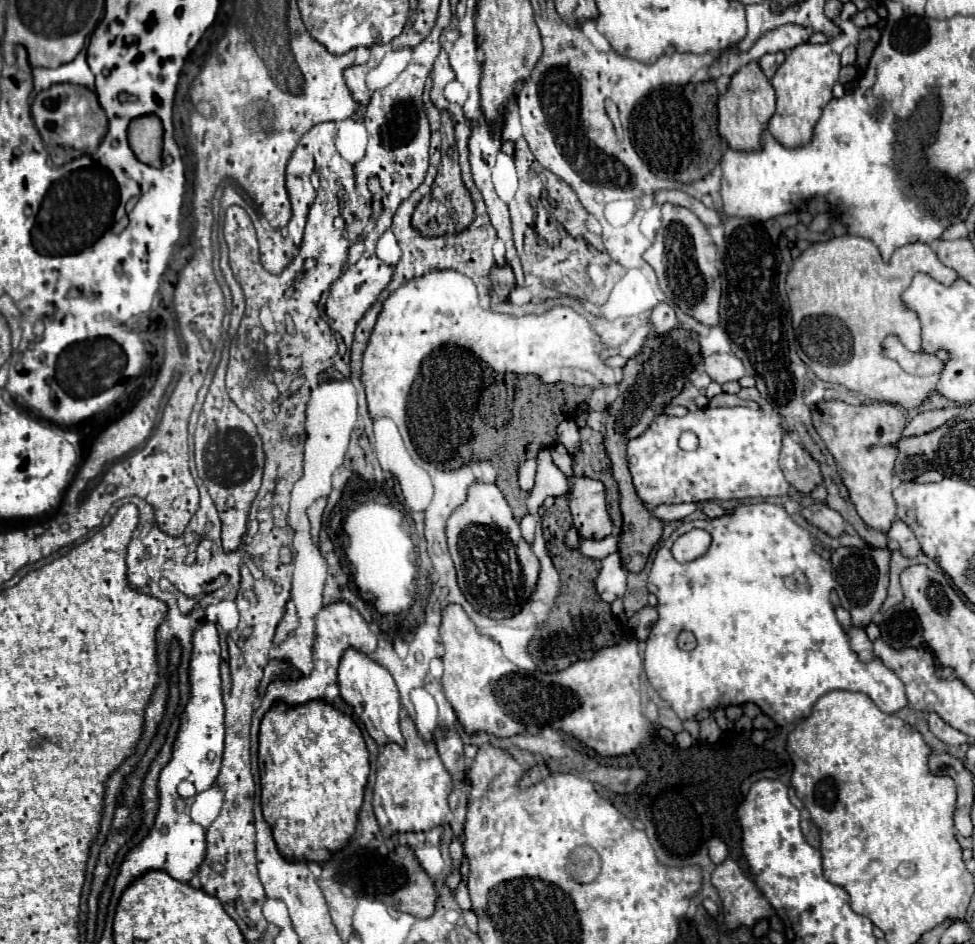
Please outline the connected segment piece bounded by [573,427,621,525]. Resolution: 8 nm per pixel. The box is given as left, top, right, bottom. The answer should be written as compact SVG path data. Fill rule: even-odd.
M583 427L581 431L581 451L573 457L573 471L581 477L599 479L607 489L607 505L613 517L613 523L621 525L621 509L619 509L619 487L613 479L609 457L605 453L603 437L591 427Z

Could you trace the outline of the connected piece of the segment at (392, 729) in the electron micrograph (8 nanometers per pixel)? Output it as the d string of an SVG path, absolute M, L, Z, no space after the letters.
M347 649L339 665L339 689L341 689L343 701L353 707L355 715L361 719L367 733L375 739L379 747L387 743L397 743L401 747L405 745L405 739L399 729L399 713L401 713L399 691L387 669L371 661L367 655L355 649Z

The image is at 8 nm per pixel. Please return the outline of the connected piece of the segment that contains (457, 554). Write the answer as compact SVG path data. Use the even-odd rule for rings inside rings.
M485 483L471 485L467 501L447 521L447 539L449 539L449 553L457 569L459 587L465 599L473 605L473 609L495 621L517 615L535 591L535 585L539 579L539 561L531 545L523 539L519 531L519 523L513 519L511 509L503 493L497 489L497 485L485 485Z

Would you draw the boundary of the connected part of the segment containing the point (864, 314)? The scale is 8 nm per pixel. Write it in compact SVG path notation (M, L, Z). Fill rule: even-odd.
M853 235L833 237L825 243L813 243L807 251L803 251L801 257L793 261L793 267L787 275L787 297L791 303L793 329L801 351L807 357L803 359L803 363L819 379L843 385L845 389L863 395L871 401L893 403L903 409L921 407L937 391L939 375L909 375L899 367L897 361L883 355L883 341L889 335L899 337L899 341L909 351L921 351L921 321L913 321L913 311L901 301L901 293L911 285L915 273L925 273L943 285L953 285L959 279L959 275L951 267L943 265L933 253L933 249L925 243L911 243L899 247L889 263L881 259L877 247L869 239Z

